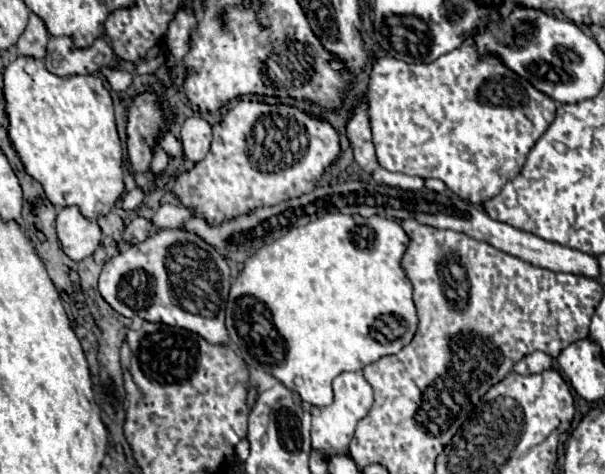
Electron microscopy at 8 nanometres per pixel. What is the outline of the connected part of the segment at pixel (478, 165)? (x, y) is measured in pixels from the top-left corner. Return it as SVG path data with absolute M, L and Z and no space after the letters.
M466 40L458 50L438 58L432 64L406 64L400 62L396 58L386 55L376 58L372 64L372 72L370 72L370 84L368 84L368 118L370 118L370 128L372 128L372 142L376 146L376 158L380 162L382 168L390 170L390 172L402 172L402 174L410 174L410 176L420 176L420 178L438 178L442 180L456 196L460 196L462 200L468 200L472 204L482 204L484 200L496 196L500 192L500 188L512 180L514 176L518 176L518 172L522 170L526 156L530 152L530 148L536 144L536 140L548 130L548 126L554 122L556 118L556 102L552 98L548 98L546 94L538 92L528 80L516 76L514 72L510 72L500 60L496 58L480 58L474 42Z

